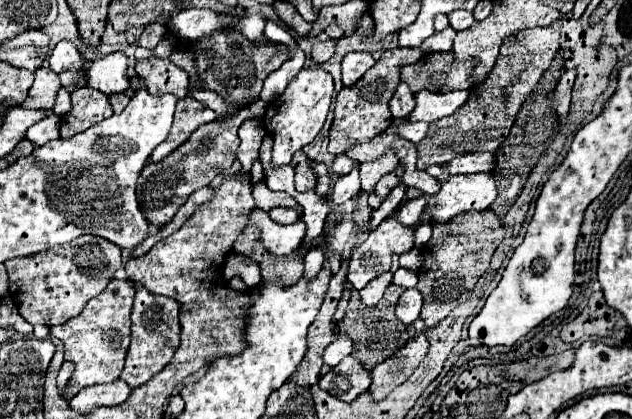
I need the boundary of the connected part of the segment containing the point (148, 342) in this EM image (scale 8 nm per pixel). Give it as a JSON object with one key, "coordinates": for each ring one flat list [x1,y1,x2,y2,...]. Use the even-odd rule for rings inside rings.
{"coordinates":[[133,281,133,287,135,287,135,301,131,311,131,345,127,349,121,379,135,389,147,383,153,375,157,375,177,351,179,333,181,333,181,323,179,323,181,305,171,297,151,293,139,281]]}

